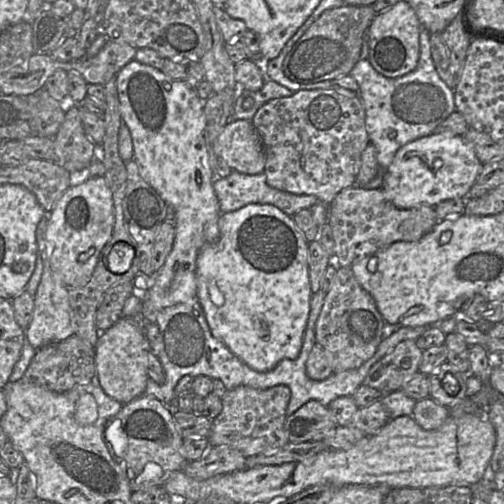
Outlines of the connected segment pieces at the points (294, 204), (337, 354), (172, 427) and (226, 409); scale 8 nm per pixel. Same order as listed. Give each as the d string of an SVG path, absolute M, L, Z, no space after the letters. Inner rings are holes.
M232 170L227 177L215 177L213 188L222 213L239 210L248 204L271 204L293 217L300 210L310 209L319 202L313 195L295 195L269 186L265 173L248 175Z
M350 267L337 269L315 325L315 341L325 352L333 373L359 368L377 351L385 325L374 298L357 281Z
M146 393L123 404L120 412L105 428L104 438L112 458L127 474L133 491L163 485L173 471L183 469L187 463L182 456L183 438L171 410L160 400ZM123 438L126 439L127 446L124 457L120 457L115 454L110 441L116 442Z
M285 385L265 390L248 386L227 390L222 398L222 411L212 420L212 429L208 437L210 446L227 445L248 457L287 444L289 439L285 432L285 420L290 397L290 388Z

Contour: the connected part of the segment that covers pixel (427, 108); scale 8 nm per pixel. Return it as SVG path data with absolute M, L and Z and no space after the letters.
M420 24L420 57L417 67L410 73L388 78L377 72L369 61L369 40L366 32L359 60L349 73L360 88L360 99L365 110L365 127L370 143L376 148L379 172L364 187L381 188L386 170L398 150L404 145L432 134L435 128L456 111L454 90L438 75L430 48L429 31Z

